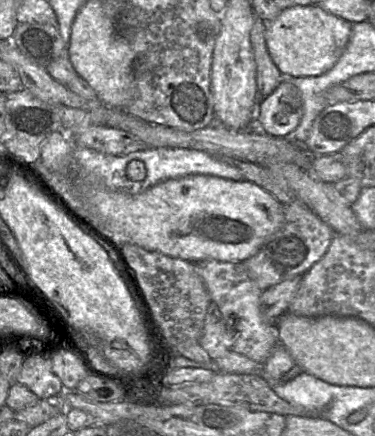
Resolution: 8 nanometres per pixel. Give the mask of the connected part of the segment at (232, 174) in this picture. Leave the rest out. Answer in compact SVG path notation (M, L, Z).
M145 148L131 153L131 161L140 160L146 167L146 178L141 185L141 189L146 190L160 182L168 179L185 177L190 175L210 175L228 180L244 180L239 169L221 161L207 152L186 148Z

